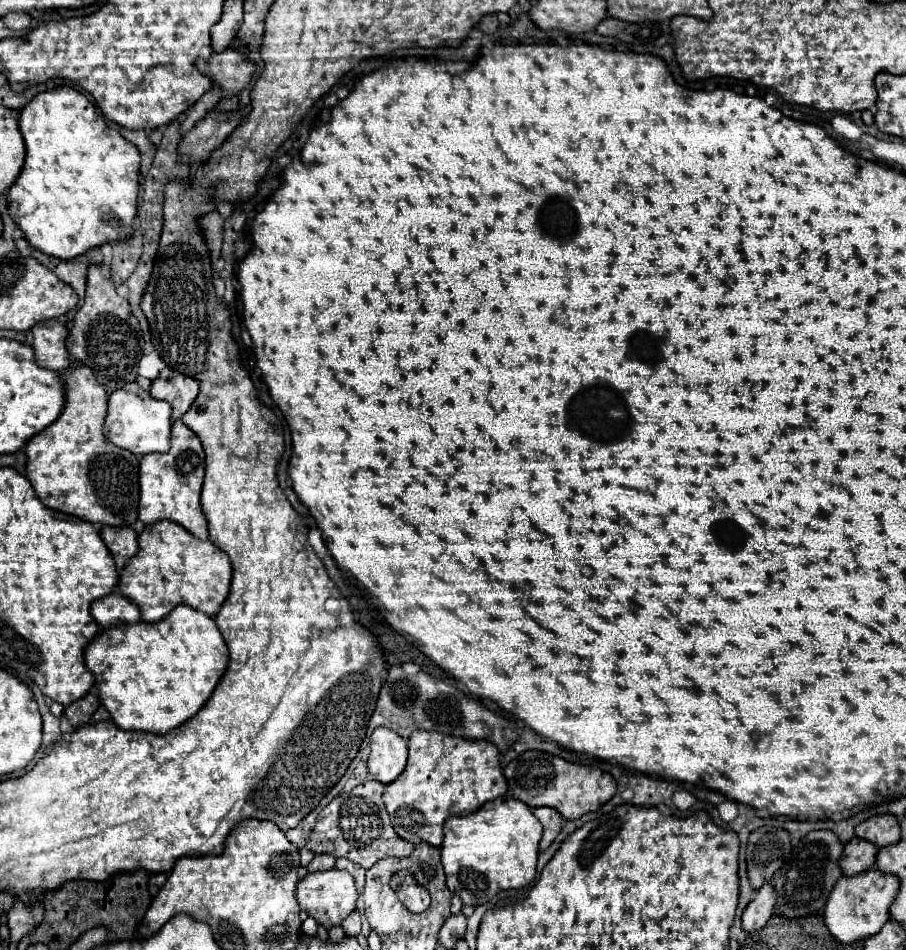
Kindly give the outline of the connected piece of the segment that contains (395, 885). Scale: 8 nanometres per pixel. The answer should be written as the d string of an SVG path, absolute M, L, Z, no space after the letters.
M402 870L391 877L391 888L410 913L422 913L430 905L430 895L424 887L418 885L410 871Z

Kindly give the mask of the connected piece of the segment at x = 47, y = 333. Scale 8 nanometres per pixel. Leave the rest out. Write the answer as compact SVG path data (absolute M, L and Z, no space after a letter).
M40 321L32 327L34 333L34 351L36 351L36 363L50 371L66 371L70 365L66 339L68 329L60 321Z

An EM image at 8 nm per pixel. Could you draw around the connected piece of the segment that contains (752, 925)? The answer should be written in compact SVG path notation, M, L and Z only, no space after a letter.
M766 883L762 889L758 889L756 899L742 913L742 929L746 933L762 929L774 913L774 903L776 903L776 891L772 883Z

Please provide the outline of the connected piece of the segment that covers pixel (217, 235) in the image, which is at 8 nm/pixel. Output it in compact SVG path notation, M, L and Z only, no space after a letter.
M212 211L206 217L202 217L200 223L202 223L204 239L206 239L208 247L210 247L212 263L216 263L218 257L220 257L220 247L222 247L222 223L224 223L224 219L220 217L218 211Z

